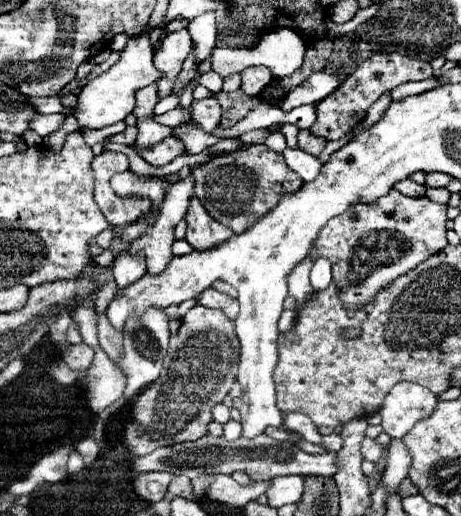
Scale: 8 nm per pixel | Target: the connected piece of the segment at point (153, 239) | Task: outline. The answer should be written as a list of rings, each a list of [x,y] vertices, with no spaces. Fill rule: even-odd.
[[[187,175],[185,179],[179,179],[179,181],[175,181],[175,183],[171,183],[171,187],[165,191],[165,195],[163,195],[163,203],[161,203],[161,207],[159,207],[159,213],[157,215],[153,215],[153,209],[147,209],[141,217],[145,217],[147,221],[149,221],[149,231],[145,233],[145,235],[141,235],[139,239],[135,239],[131,245],[129,245],[129,249],[131,249],[131,253],[140,253],[143,252],[145,257],[147,257],[147,273],[151,273],[151,275],[157,275],[157,273],[161,273],[163,269],[165,269],[165,265],[169,263],[169,259],[173,257],[173,253],[171,253],[171,245],[173,245],[173,241],[175,241],[175,235],[173,235],[173,229],[175,229],[175,225],[185,217],[185,211],[187,211],[187,205],[189,205],[189,197],[193,195],[193,187],[195,187],[195,179],[193,179],[193,175]]]

